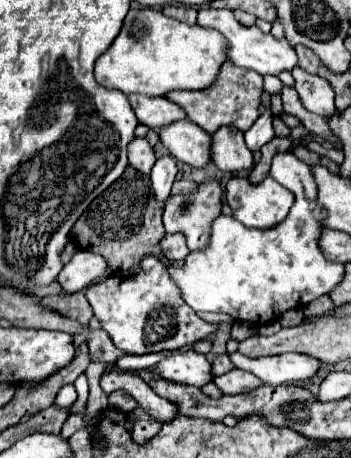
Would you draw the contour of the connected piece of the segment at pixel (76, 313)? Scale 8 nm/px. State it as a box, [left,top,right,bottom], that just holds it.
[41,289,93,325]

